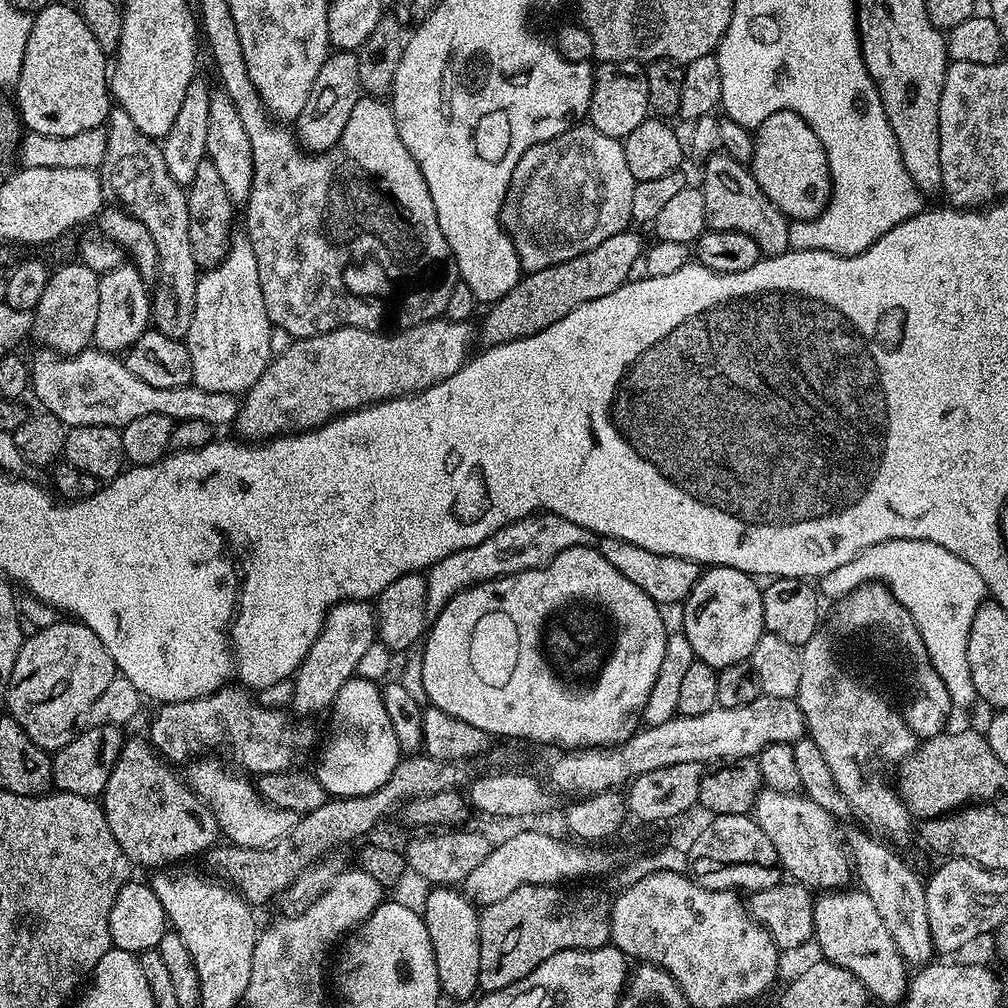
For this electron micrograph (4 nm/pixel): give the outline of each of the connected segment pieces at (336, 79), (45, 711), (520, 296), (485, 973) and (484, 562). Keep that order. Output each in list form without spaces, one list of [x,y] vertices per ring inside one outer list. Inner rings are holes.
[[[333,51],[322,62],[322,70],[318,70],[318,78],[314,78],[314,86],[310,86],[310,98],[306,98],[306,106],[302,106],[302,114],[294,121],[294,135],[303,151],[309,154],[329,152],[336,147],[338,138],[342,138],[342,130],[346,130],[346,122],[350,122],[350,113],[358,106],[362,89],[358,74],[359,55],[356,52]]]
[[[72,618],[57,619],[50,626],[35,629],[18,650],[8,687],[7,715],[16,720],[18,726],[22,726],[22,730],[26,730],[26,734],[38,746],[49,750],[61,748],[76,737],[82,726],[88,724],[90,706],[94,706],[94,702],[102,695],[102,690],[110,686],[117,674],[114,658],[110,658],[110,650],[102,646],[94,630]]]
[[[625,230],[606,238],[606,242],[594,246],[594,250],[590,250],[586,254],[578,254],[578,258],[570,258],[566,262],[555,264],[546,270],[521,275],[520,281],[514,286],[514,290],[510,290],[510,294],[506,294],[485,311],[488,313],[485,314],[480,328],[478,324],[479,339],[481,336],[485,340],[483,343],[488,346],[514,342],[518,338],[538,334],[542,330],[546,330],[546,326],[554,326],[554,322],[566,318],[566,314],[570,314],[570,310],[574,310],[594,298],[606,298],[606,294],[614,294],[614,290],[618,290],[623,284],[629,283],[630,277],[633,275],[633,273],[631,274],[632,267],[641,263],[646,252],[646,244],[640,241],[638,233],[632,231]]]
[[[523,884],[518,886],[516,890],[506,894],[506,898],[498,898],[498,902],[483,905],[480,912],[480,953],[478,954],[478,982],[480,983],[479,991],[487,994],[489,992],[497,992],[506,986],[510,986],[514,982],[518,982],[522,978],[526,978],[526,974],[530,974],[542,962],[546,962],[546,958],[550,958],[554,954],[558,954],[562,950],[582,950],[583,948],[603,948],[610,940],[610,914],[612,909],[609,901],[604,901],[604,896],[600,892],[595,892],[592,888],[576,888],[580,886],[557,886],[555,884]]]
[[[537,512],[523,516],[521,520],[502,526],[490,538],[478,542],[478,546],[470,546],[466,550],[458,550],[437,564],[427,569],[428,611],[435,614],[441,612],[463,590],[484,580],[495,580],[497,576],[512,576],[515,572],[525,572],[530,568],[543,568],[553,558],[567,548],[582,548],[591,545],[594,534],[566,518],[553,512]]]

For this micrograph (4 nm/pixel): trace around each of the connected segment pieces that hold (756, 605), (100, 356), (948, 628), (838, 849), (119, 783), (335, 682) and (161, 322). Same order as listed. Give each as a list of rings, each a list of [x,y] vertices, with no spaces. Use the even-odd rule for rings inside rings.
[[[712,566],[701,571],[698,582],[682,604],[682,631],[690,642],[693,657],[717,670],[751,661],[754,646],[758,646],[758,638],[765,633],[763,597],[761,585],[742,570]]]
[[[41,347],[36,357],[31,357],[32,369],[31,387],[36,388],[36,396],[41,400],[43,411],[51,412],[53,416],[66,426],[77,428],[78,426],[110,426],[120,428],[125,424],[134,422],[134,418],[142,418],[142,414],[166,414],[174,422],[177,420],[189,420],[198,418],[202,422],[219,426],[219,424],[231,425],[240,412],[241,401],[237,393],[215,392],[214,390],[202,390],[195,384],[183,384],[173,388],[162,386],[150,386],[150,382],[142,382],[128,369],[127,363],[119,355],[99,350],[85,350],[77,352],[74,356],[61,356],[59,352]]]
[[[887,540],[878,542],[878,546],[870,546],[862,550],[846,566],[838,566],[838,570],[830,570],[830,574],[819,577],[818,591],[821,597],[839,602],[844,596],[849,596],[855,588],[879,582],[887,585],[897,602],[908,612],[924,643],[924,656],[932,665],[941,684],[946,688],[952,699],[953,709],[968,708],[978,699],[974,665],[968,660],[968,645],[973,639],[972,623],[980,605],[985,603],[986,589],[982,582],[982,574],[970,566],[970,562],[962,562],[958,554],[950,554],[942,546],[929,540]]]
[[[761,787],[756,796],[756,805],[751,810],[751,815],[758,822],[758,826],[762,826],[766,838],[770,838],[774,850],[778,850],[781,869],[787,875],[789,872],[792,875],[789,877],[795,883],[802,884],[809,890],[840,890],[847,885],[844,883],[848,879],[850,881],[853,879],[853,867],[849,861],[849,854],[845,849],[845,841],[842,839],[840,832],[838,834],[832,829],[834,817],[826,810],[822,810],[822,806],[818,806],[818,802],[814,802],[809,796]]]
[[[125,739],[122,750],[118,754],[118,762],[114,770],[110,770],[110,782],[106,782],[102,793],[102,803],[106,822],[110,822],[110,830],[114,838],[118,838],[118,846],[133,864],[141,864],[144,868],[160,870],[172,866],[175,860],[184,860],[187,856],[207,853],[221,839],[222,833],[216,815],[209,810],[207,804],[188,785],[187,779],[175,772],[173,765],[163,759],[147,739]]]
[[[344,600],[341,604],[335,604],[328,611],[314,646],[310,646],[306,658],[294,673],[291,707],[297,708],[295,711],[300,714],[331,709],[338,690],[342,690],[344,683],[356,675],[362,654],[366,654],[367,647],[377,643],[377,640],[376,610],[369,601]]]
[[[116,106],[109,111],[106,121],[106,131],[108,141],[106,142],[106,158],[102,165],[102,179],[109,189],[116,191],[119,207],[127,212],[132,219],[142,222],[146,226],[146,230],[150,230],[150,238],[154,238],[154,246],[158,246],[158,258],[160,259],[160,271],[154,281],[154,291],[151,293],[152,298],[152,319],[155,331],[166,334],[175,340],[184,340],[190,330],[190,322],[194,322],[194,298],[196,297],[196,282],[198,279],[198,269],[194,262],[194,254],[190,250],[190,210],[188,209],[187,191],[178,182],[174,182],[174,178],[170,178],[170,170],[166,170],[166,158],[162,158],[162,150],[160,144],[155,139],[146,134],[142,134],[142,130],[138,130],[138,126],[134,126],[134,122],[130,118],[130,114],[126,114],[126,110],[122,110]]]

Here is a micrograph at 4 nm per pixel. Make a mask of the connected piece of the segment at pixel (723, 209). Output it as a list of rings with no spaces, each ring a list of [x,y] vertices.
[[[723,150],[713,152],[703,164],[704,177],[698,181],[698,187],[702,198],[706,198],[708,228],[738,230],[738,234],[747,234],[749,238],[754,238],[754,242],[758,242],[765,257],[781,256],[789,251],[790,221],[782,210],[778,210],[778,206],[774,206],[774,202],[770,202],[770,198],[766,198],[762,186],[758,186],[752,177],[751,167],[739,164]]]

